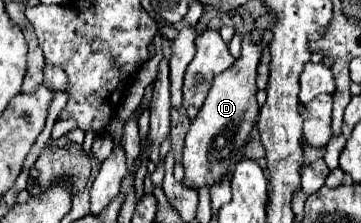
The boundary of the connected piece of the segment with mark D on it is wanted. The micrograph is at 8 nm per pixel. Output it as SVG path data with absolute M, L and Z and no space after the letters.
M250 34L242 38L242 56L218 78L214 78L212 88L202 104L198 116L192 120L192 126L186 134L182 166L184 166L184 180L186 188L202 188L218 184L226 172L238 150L244 146L250 130L256 124L258 104L256 104L256 66L262 56L262 46L250 42Z

